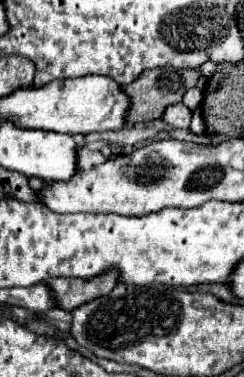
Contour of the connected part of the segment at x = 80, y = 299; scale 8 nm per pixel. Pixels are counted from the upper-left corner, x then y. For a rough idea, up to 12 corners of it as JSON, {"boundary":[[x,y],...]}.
{"boundary":[[48,281],[56,307],[72,311],[114,289],[98,281]]}

